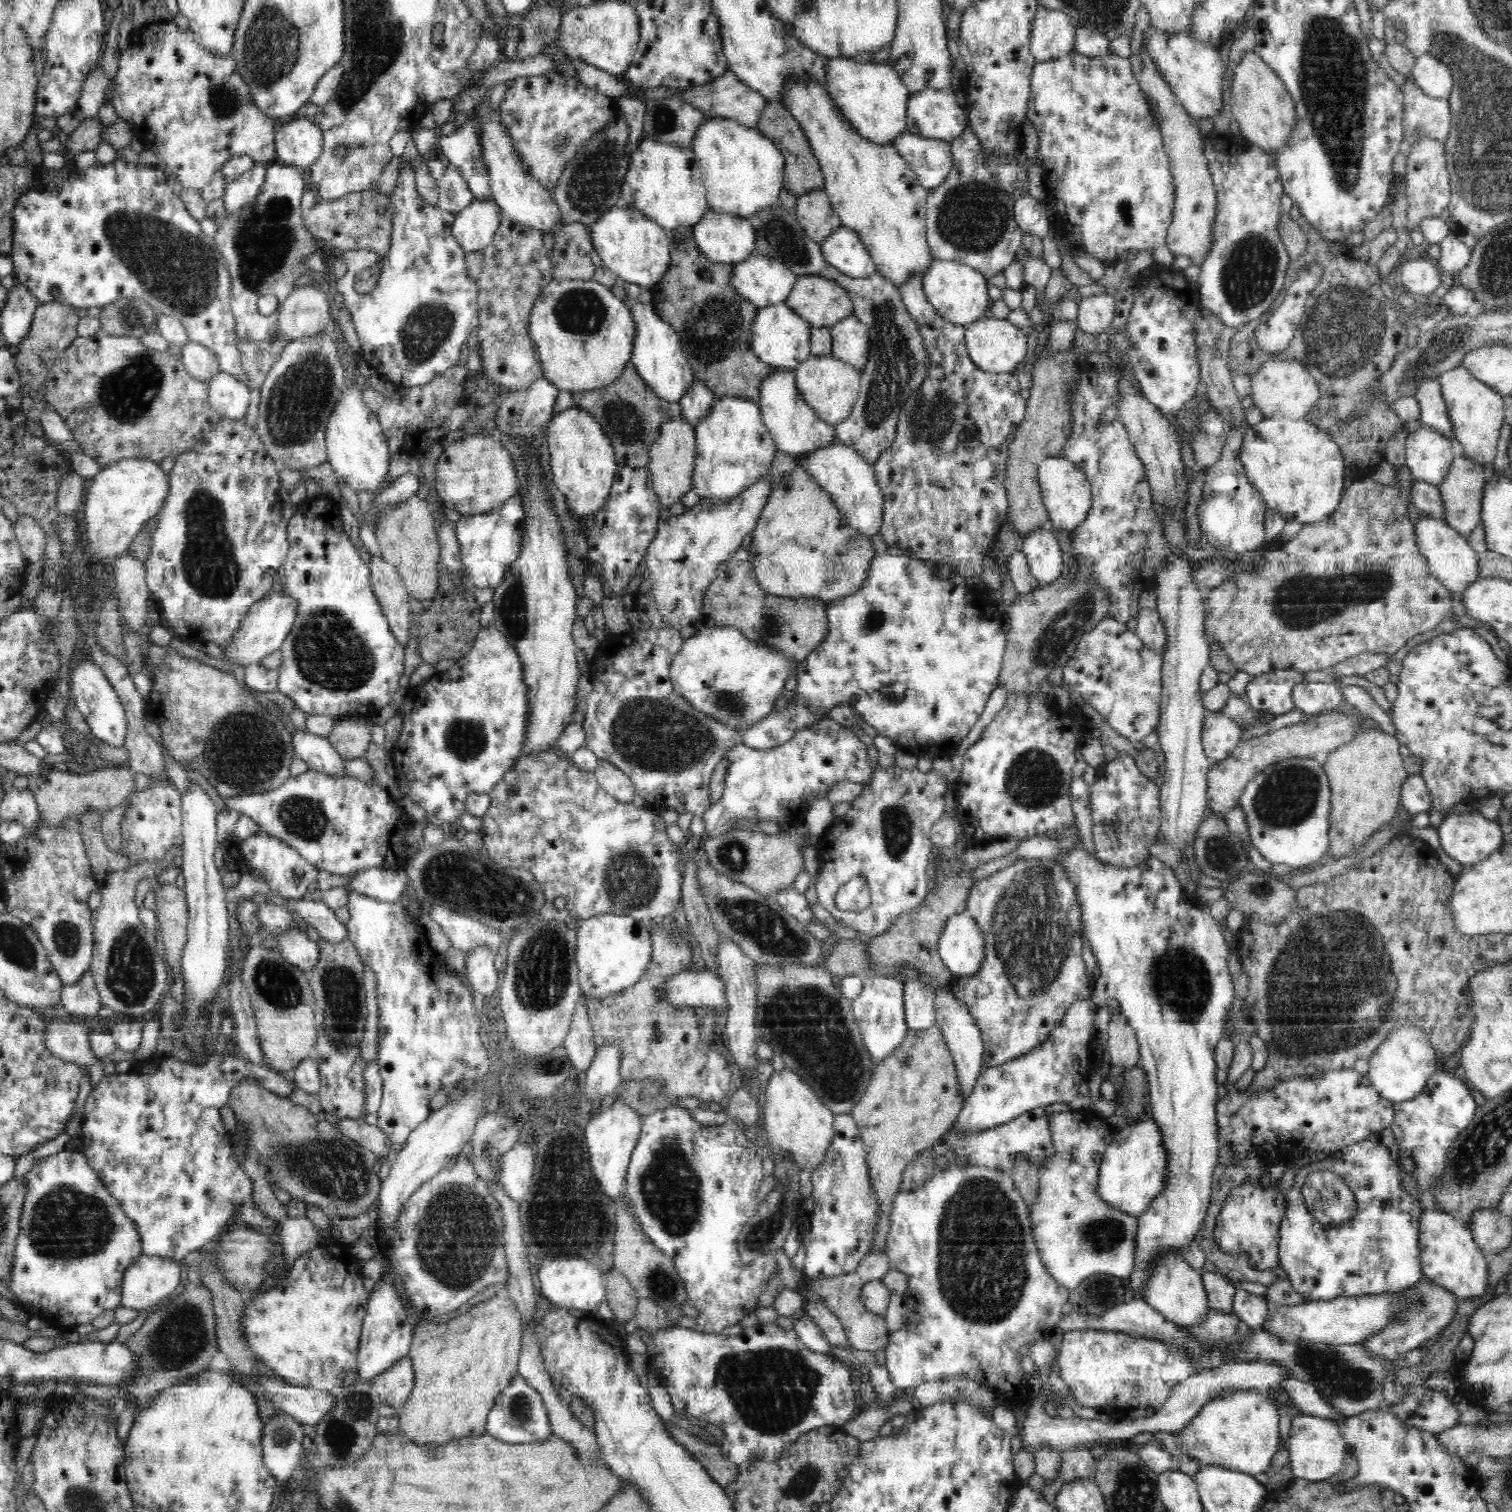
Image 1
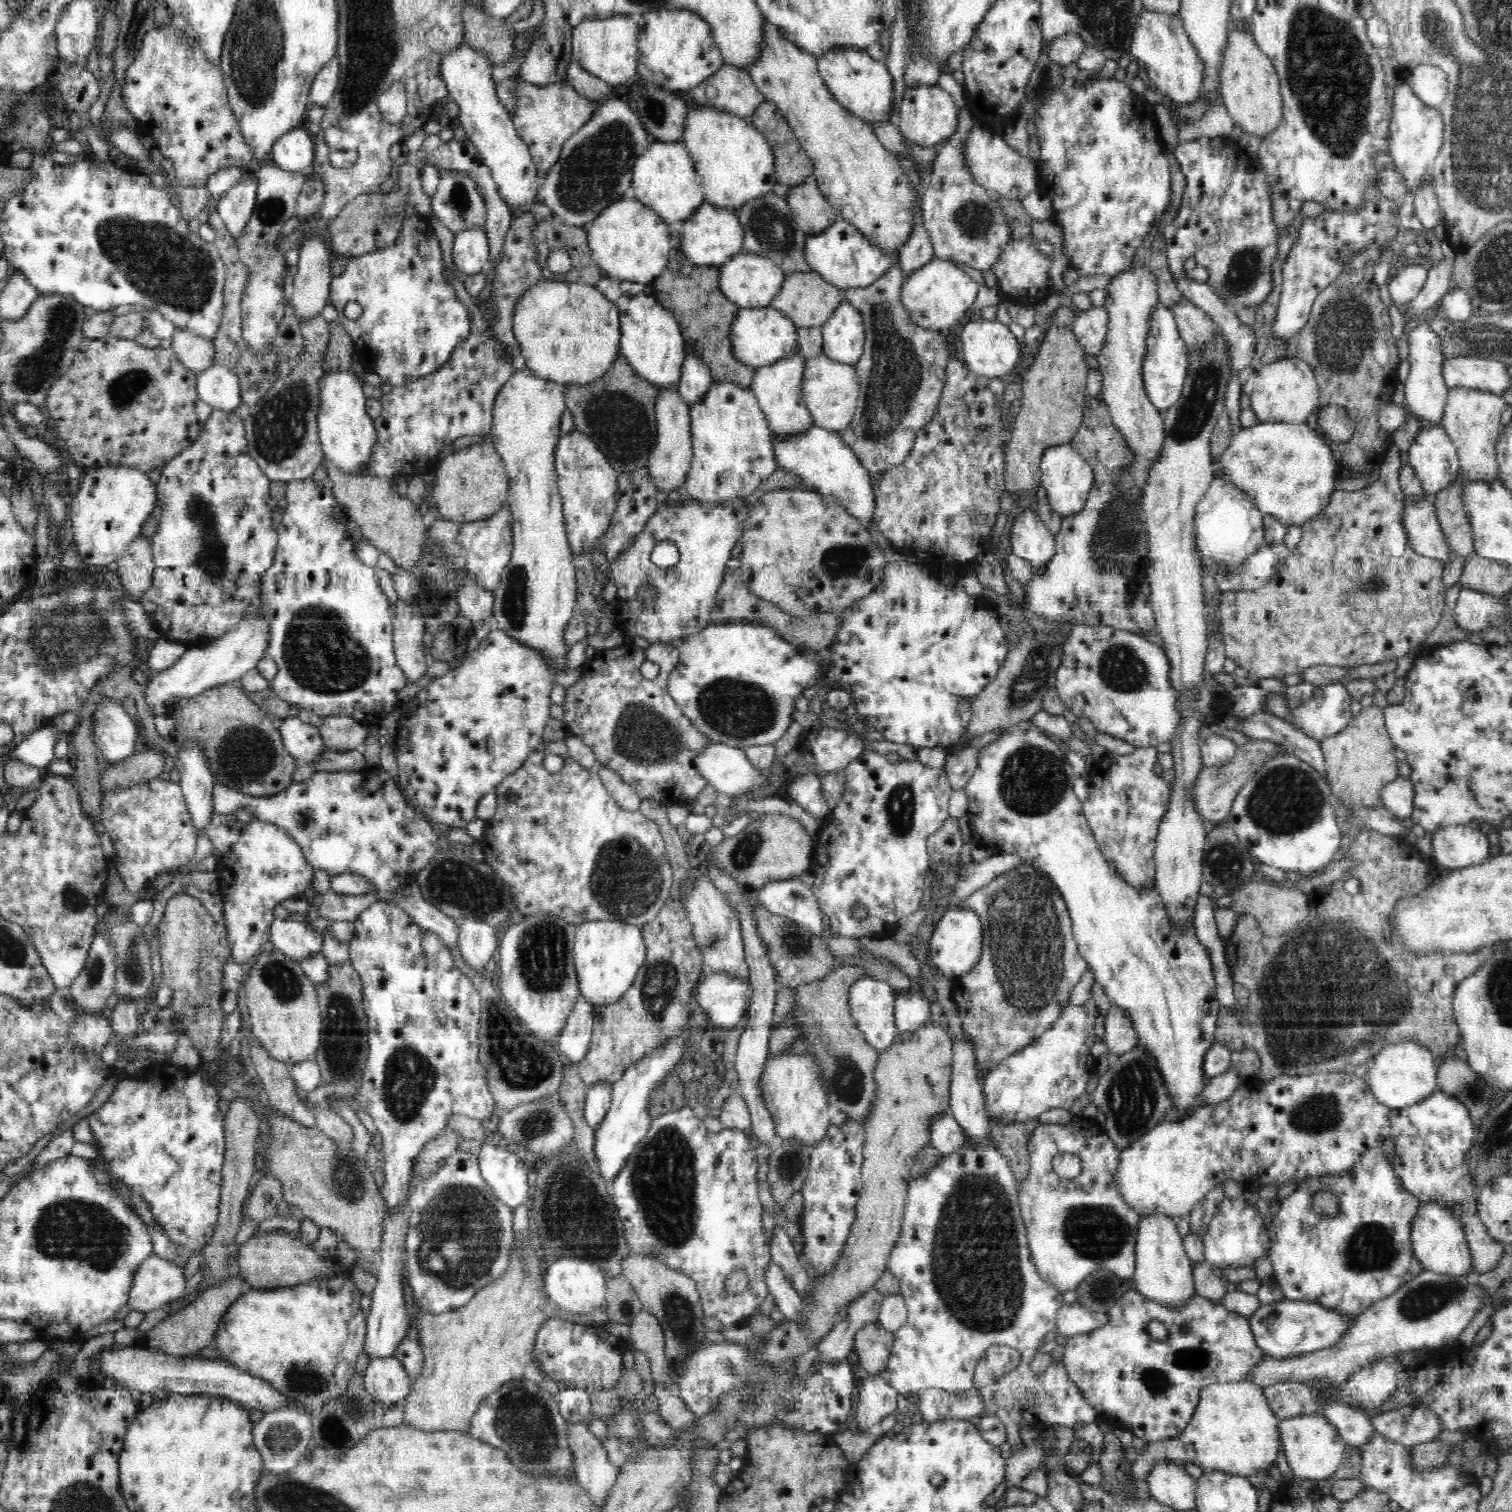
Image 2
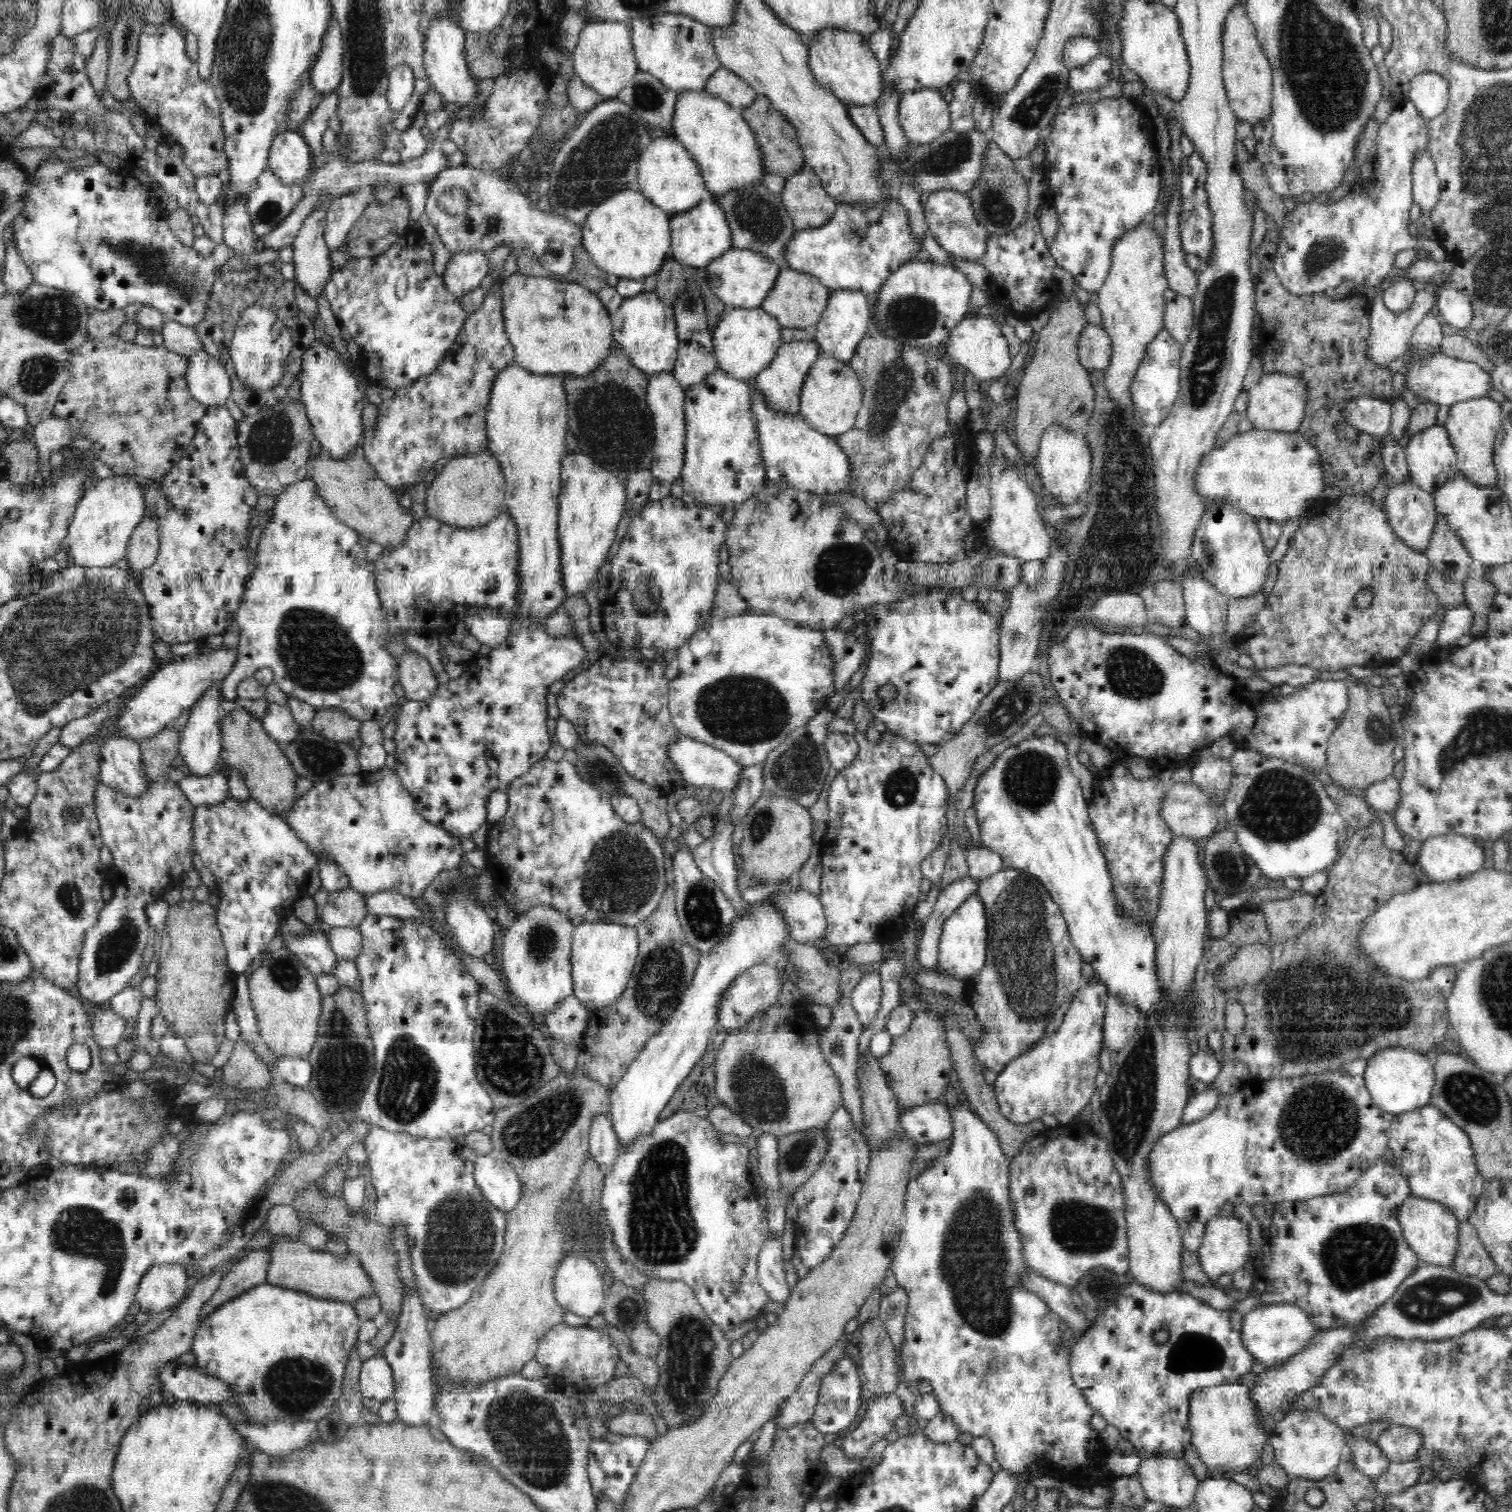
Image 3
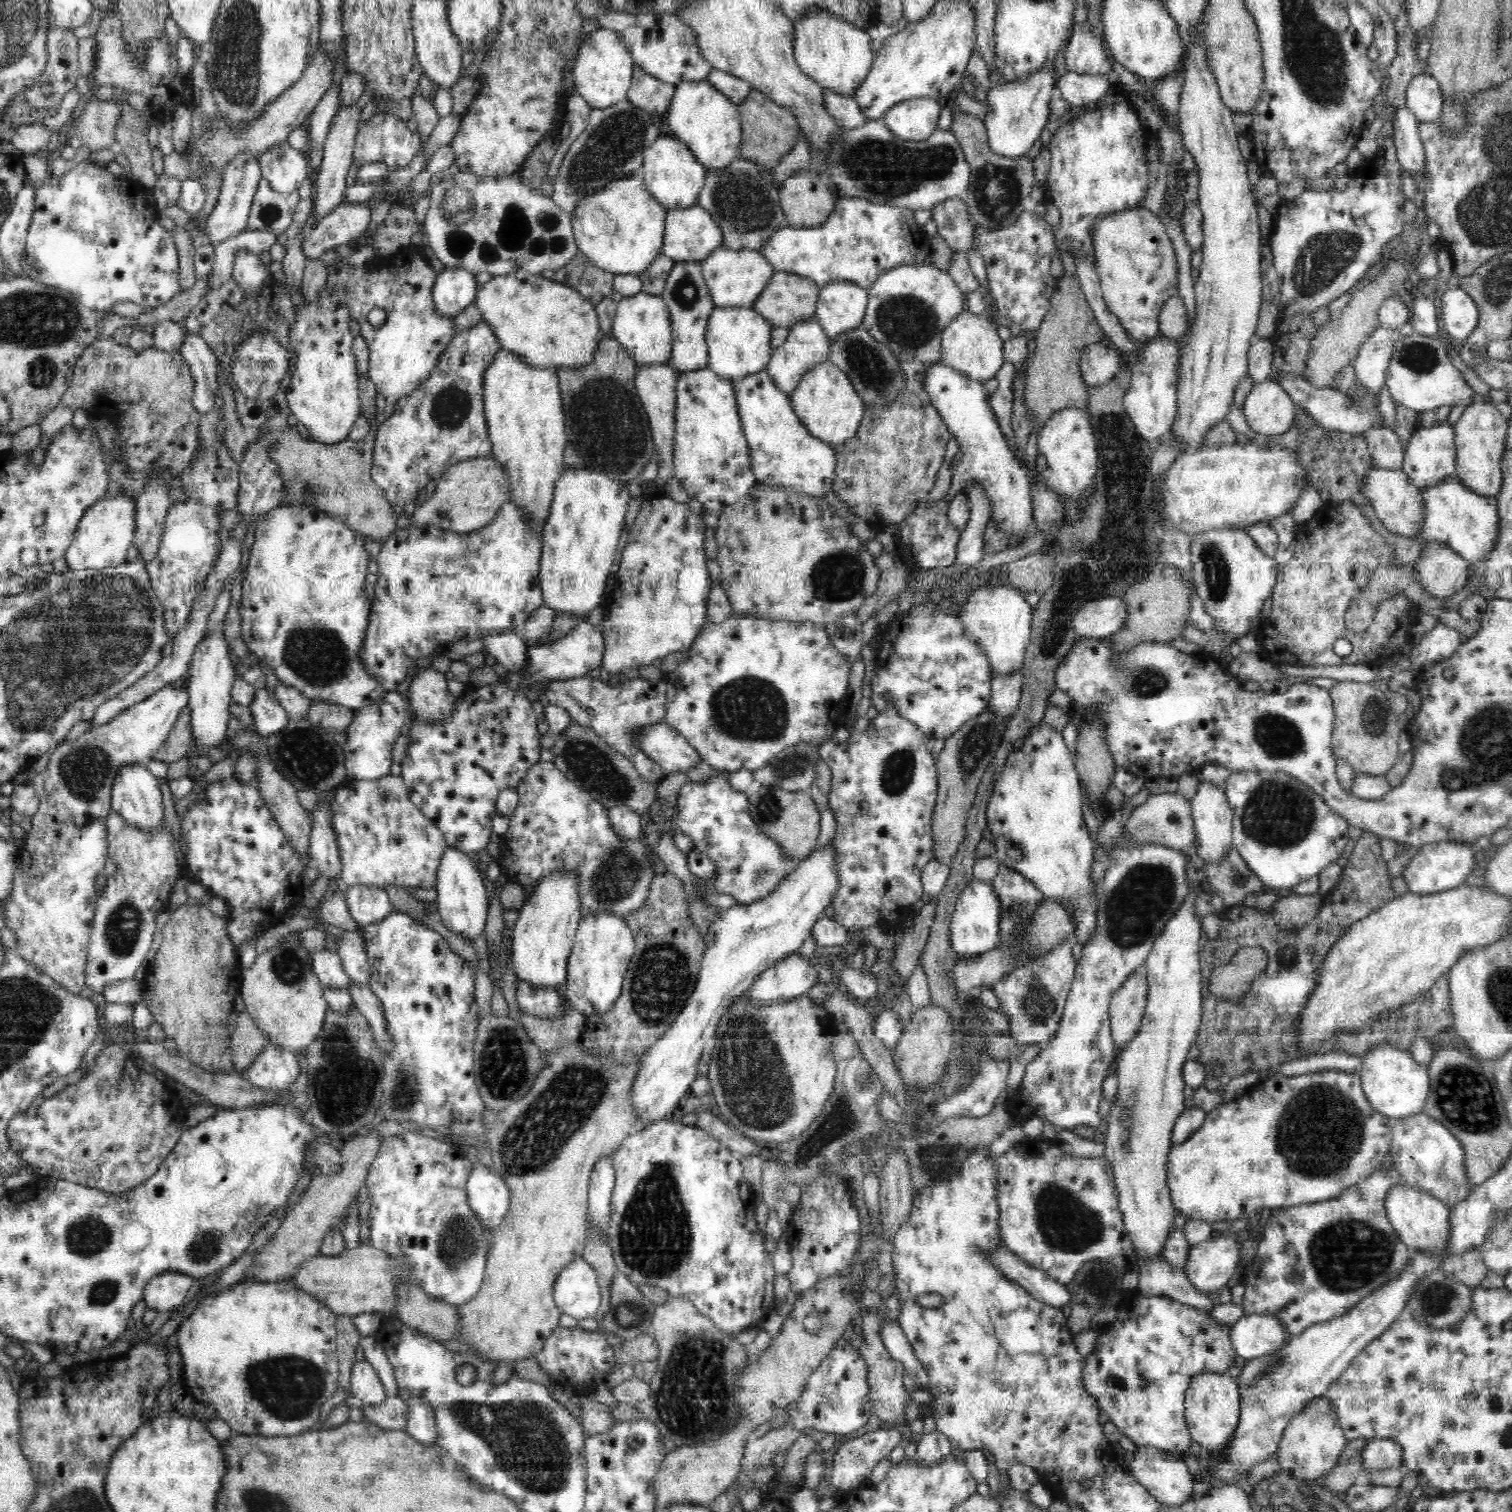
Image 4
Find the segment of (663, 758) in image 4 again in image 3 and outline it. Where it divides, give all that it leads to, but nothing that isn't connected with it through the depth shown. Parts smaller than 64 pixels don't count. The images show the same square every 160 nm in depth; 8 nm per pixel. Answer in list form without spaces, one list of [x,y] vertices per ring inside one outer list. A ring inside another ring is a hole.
[[[678,737],[668,747],[667,753],[668,758],[674,763],[676,771],[680,772],[690,791],[704,793],[704,790],[709,788],[720,792],[720,790],[734,790],[738,786],[738,776],[742,773],[743,768],[721,750],[716,750],[698,740]]]

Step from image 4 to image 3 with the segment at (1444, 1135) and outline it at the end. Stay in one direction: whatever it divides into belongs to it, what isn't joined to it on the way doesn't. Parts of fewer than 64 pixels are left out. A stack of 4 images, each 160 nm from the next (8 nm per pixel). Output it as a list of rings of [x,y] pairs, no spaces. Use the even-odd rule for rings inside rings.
[[[1431,1104],[1394,1115],[1389,1133],[1389,1148],[1395,1158],[1393,1166],[1400,1169],[1408,1181],[1411,1194],[1415,1197],[1432,1199],[1447,1206],[1461,1223],[1472,1219],[1478,1199],[1485,1188],[1486,1179],[1477,1169],[1476,1157],[1469,1136],[1441,1110]]]

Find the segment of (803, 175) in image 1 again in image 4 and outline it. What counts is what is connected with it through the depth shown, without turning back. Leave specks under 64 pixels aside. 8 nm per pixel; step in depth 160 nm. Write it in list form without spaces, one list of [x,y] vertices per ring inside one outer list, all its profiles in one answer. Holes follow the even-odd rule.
[[[756,89],[737,104],[741,118],[741,143],[738,158],[749,159],[762,168],[774,168],[796,142],[800,125],[788,107],[776,104]]]

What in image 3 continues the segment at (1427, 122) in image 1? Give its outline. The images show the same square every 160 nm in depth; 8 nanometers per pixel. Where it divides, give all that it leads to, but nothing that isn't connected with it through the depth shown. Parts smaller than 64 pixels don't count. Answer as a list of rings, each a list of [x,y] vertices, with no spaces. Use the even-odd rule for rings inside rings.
[[[1407,100],[1398,104],[1380,125],[1375,141],[1374,174],[1370,181],[1361,183],[1353,190],[1351,197],[1328,203],[1297,203],[1294,209],[1285,214],[1280,226],[1280,238],[1274,257],[1274,271],[1284,289],[1293,296],[1309,299],[1314,294],[1338,288],[1344,282],[1354,282],[1356,286],[1376,287],[1394,267],[1394,258],[1400,250],[1416,249],[1418,239],[1408,231],[1410,206],[1413,204],[1411,164],[1418,151],[1426,151],[1429,134],[1427,120],[1418,109]]]

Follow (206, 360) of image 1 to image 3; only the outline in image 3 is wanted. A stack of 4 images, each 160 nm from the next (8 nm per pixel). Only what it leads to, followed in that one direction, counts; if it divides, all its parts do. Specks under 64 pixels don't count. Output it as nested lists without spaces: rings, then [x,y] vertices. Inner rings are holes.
[[[166,320],[161,330],[163,345],[167,350],[190,358],[192,354],[204,350],[202,341],[193,326],[184,326],[178,322]]]

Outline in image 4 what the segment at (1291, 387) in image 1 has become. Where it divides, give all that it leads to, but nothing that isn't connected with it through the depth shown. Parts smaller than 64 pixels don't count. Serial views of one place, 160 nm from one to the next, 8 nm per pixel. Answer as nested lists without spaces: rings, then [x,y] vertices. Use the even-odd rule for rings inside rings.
[[[1272,379],[1255,384],[1241,410],[1249,428],[1258,434],[1284,434],[1296,423],[1297,407],[1291,396]]]

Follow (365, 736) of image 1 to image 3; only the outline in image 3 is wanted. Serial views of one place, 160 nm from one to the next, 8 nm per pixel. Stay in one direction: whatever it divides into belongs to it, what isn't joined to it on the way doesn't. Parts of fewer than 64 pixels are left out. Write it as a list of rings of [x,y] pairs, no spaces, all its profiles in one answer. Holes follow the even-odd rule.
[[[317,709],[309,727],[336,742],[350,743],[359,736],[361,722],[342,710]]]

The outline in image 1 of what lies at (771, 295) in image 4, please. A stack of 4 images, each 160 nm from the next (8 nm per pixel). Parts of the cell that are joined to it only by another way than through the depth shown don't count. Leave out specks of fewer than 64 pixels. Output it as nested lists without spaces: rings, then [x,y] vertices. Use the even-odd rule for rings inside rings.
[[[814,275],[799,276],[784,304],[813,327],[830,328],[854,314],[854,303],[843,287]]]

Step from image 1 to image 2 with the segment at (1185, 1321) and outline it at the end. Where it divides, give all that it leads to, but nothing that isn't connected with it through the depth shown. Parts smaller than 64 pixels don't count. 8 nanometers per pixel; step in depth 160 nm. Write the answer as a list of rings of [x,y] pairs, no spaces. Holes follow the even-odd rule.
[[[1141,1214],[1136,1237],[1136,1270],[1132,1279],[1139,1294],[1171,1308],[1182,1306],[1196,1294],[1193,1263],[1184,1249],[1183,1238],[1176,1229],[1176,1222],[1165,1214]]]

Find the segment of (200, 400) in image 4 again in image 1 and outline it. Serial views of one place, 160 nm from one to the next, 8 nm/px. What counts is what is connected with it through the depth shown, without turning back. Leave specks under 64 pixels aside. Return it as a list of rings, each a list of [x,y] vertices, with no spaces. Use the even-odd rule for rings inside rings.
[[[226,372],[216,374],[207,383],[208,402],[214,410],[235,422],[245,420],[247,408],[254,399],[246,383]]]

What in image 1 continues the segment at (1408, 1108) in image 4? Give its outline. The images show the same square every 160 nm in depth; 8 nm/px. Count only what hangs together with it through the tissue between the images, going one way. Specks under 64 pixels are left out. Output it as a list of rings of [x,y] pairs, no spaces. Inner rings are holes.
[[[1404,1025],[1392,1030],[1392,1034],[1380,1045],[1368,1058],[1366,1076],[1377,1092],[1392,1102],[1412,1100],[1422,1094],[1428,1080],[1438,1070],[1436,1052],[1428,1035],[1420,1027]]]

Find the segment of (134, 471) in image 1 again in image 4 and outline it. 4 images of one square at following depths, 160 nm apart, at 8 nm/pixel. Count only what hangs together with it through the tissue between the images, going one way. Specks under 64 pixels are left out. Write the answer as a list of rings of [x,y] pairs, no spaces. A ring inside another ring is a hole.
[[[120,495],[104,496],[96,504],[92,504],[76,528],[74,539],[67,548],[65,558],[68,567],[74,571],[81,569],[108,569],[123,564],[126,552],[135,540],[135,499],[132,496]]]

